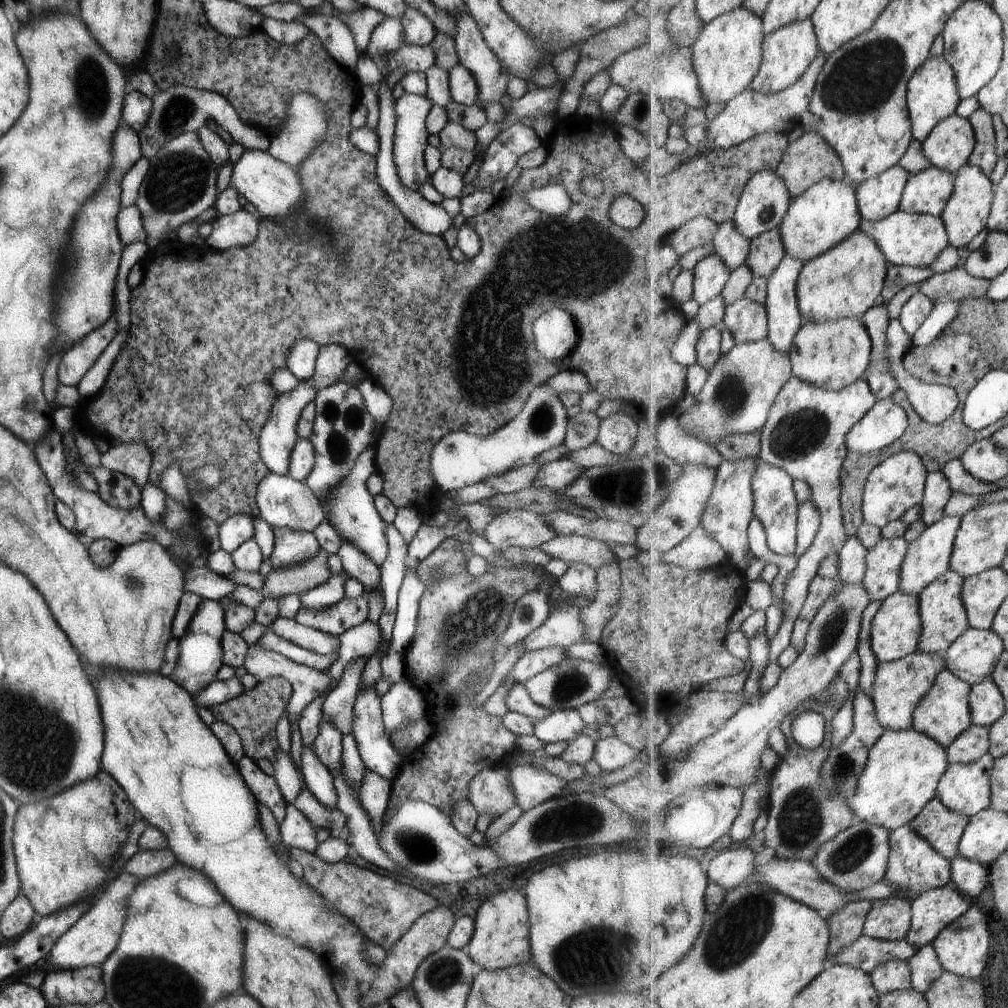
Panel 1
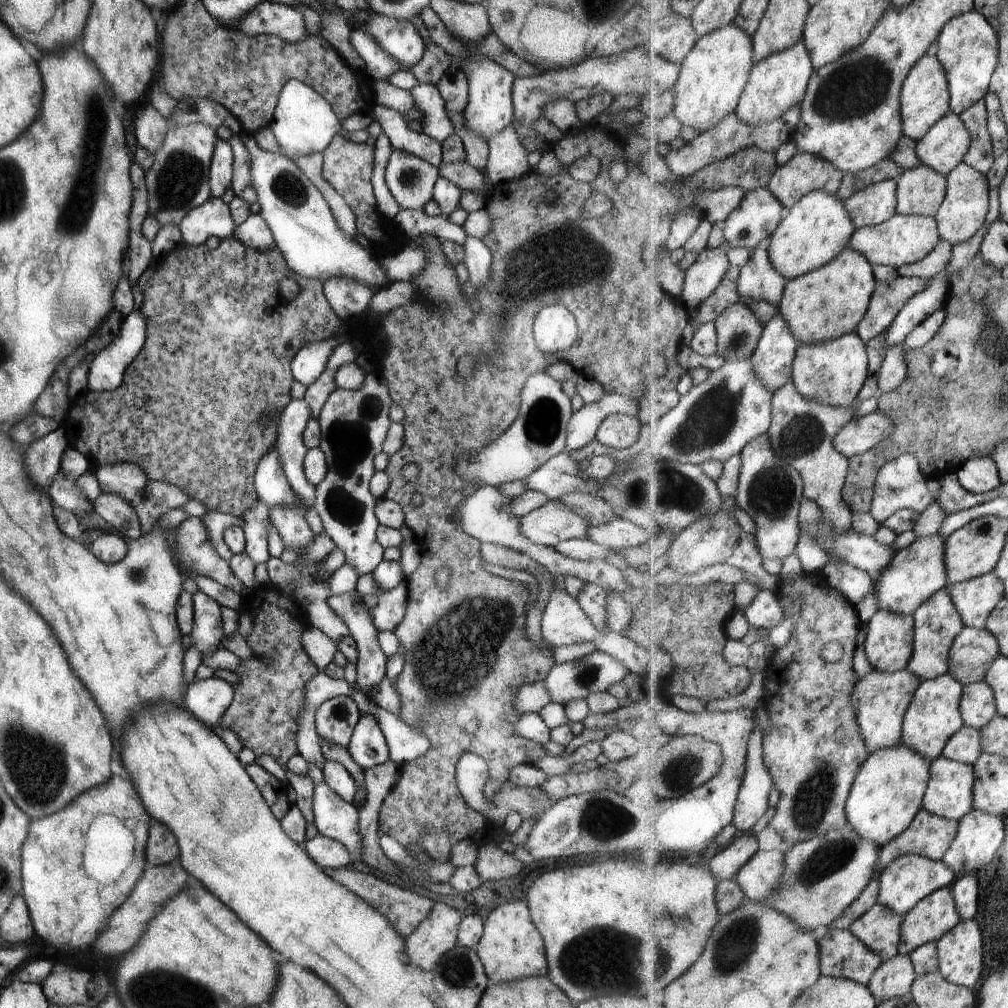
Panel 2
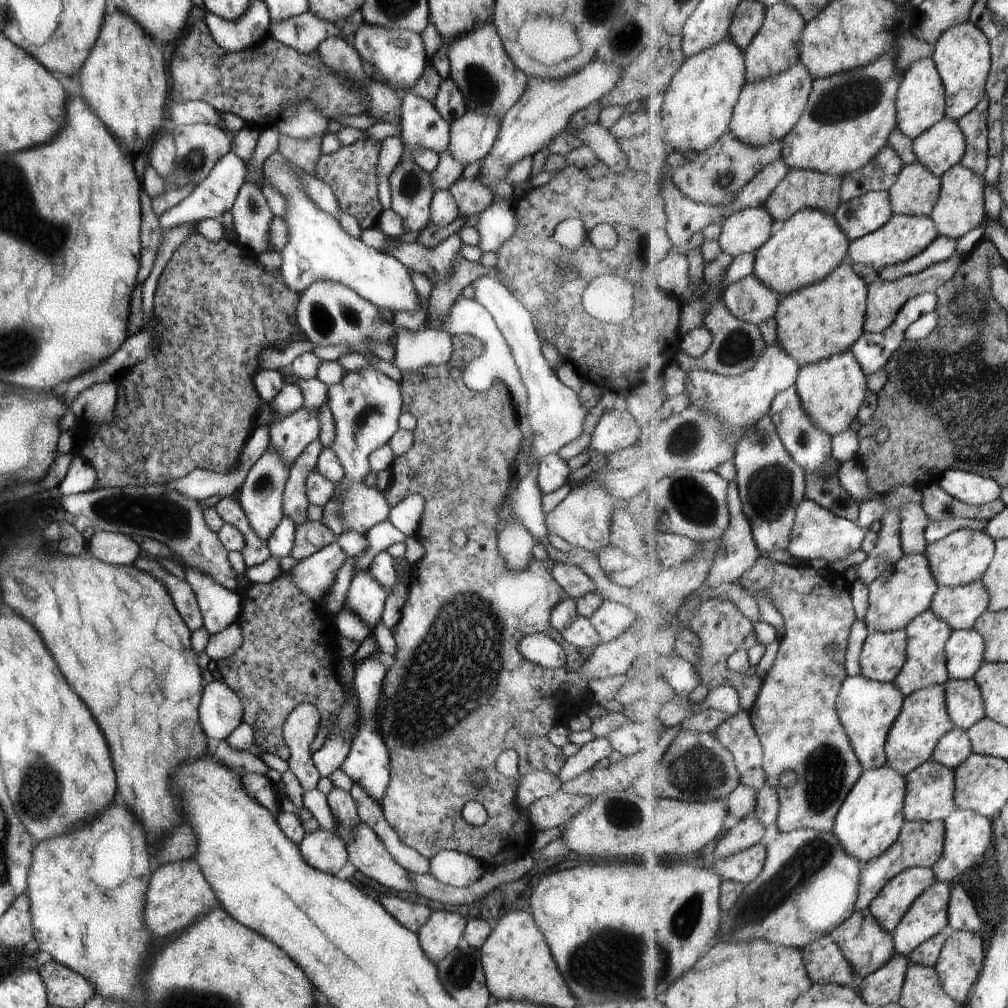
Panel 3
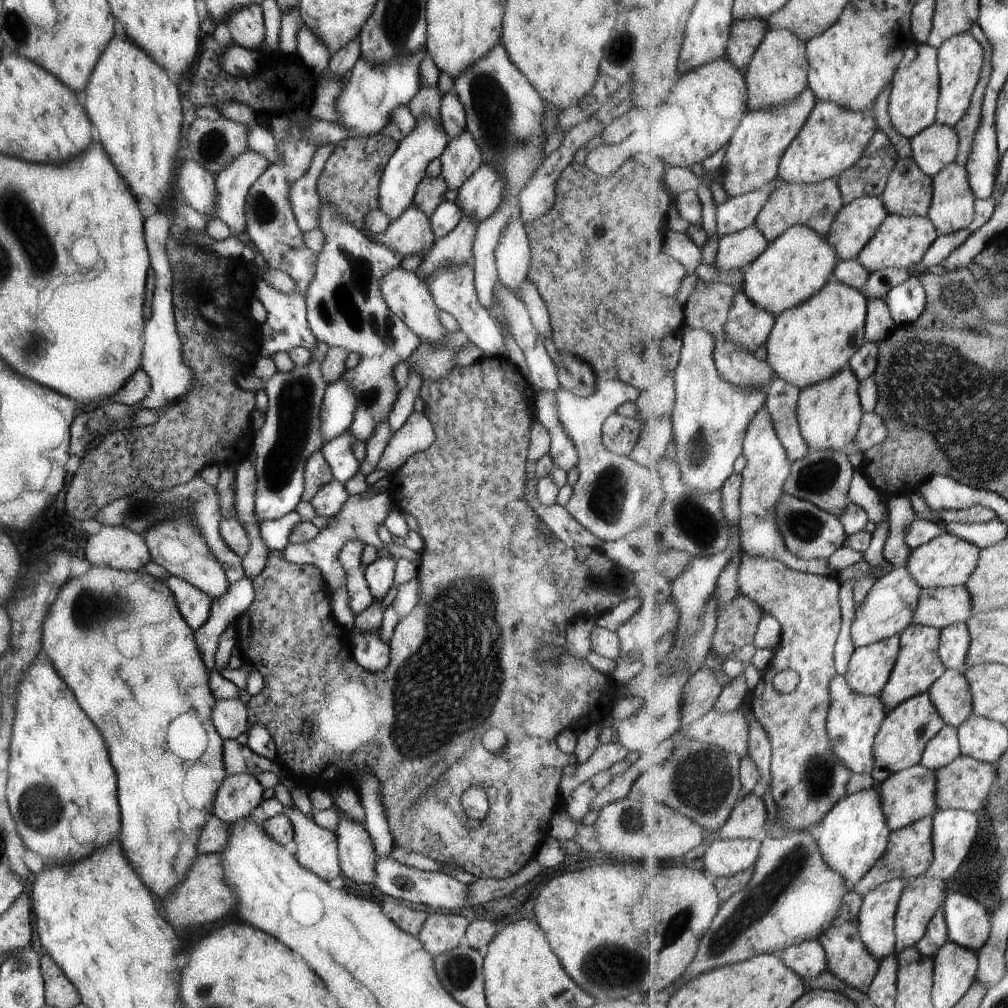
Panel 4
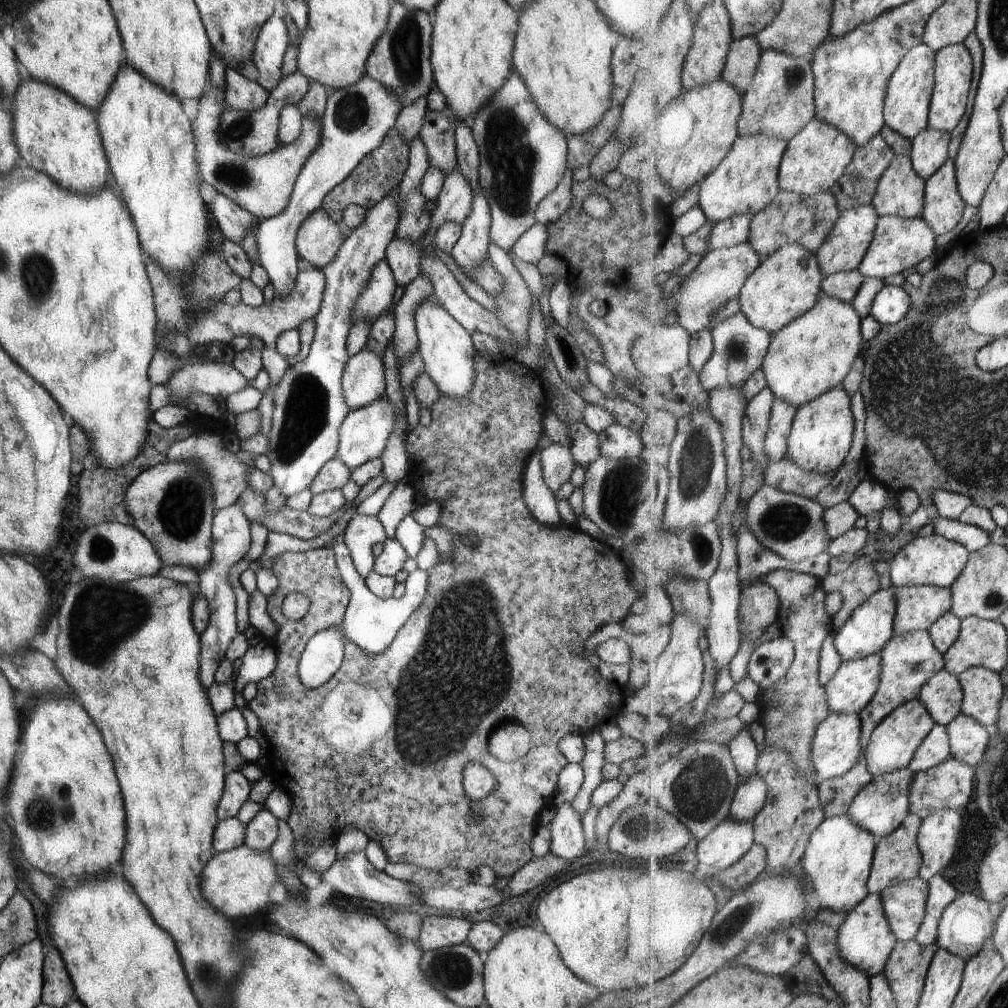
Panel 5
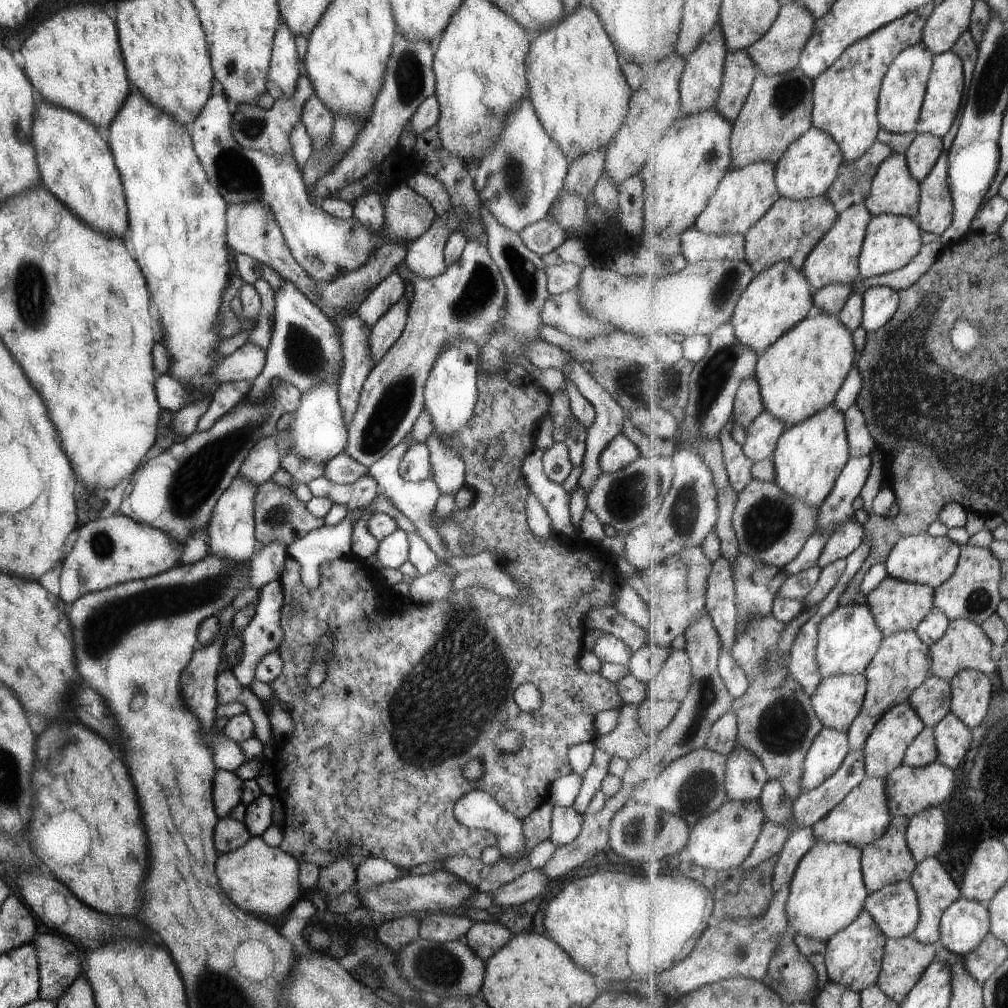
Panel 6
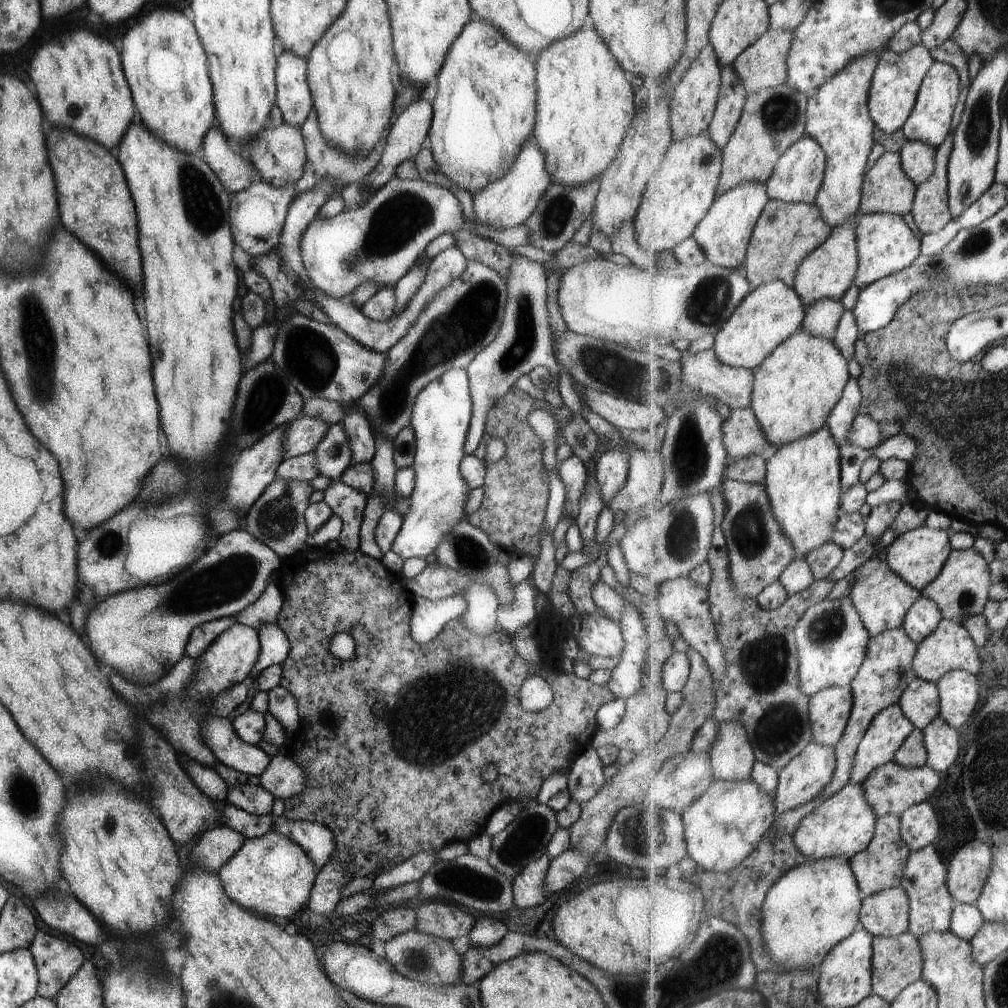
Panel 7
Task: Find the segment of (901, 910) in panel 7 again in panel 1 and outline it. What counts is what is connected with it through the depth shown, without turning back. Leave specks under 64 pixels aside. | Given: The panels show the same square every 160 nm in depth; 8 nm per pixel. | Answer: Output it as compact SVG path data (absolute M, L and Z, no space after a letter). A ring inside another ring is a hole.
M953 885L939 887L912 901L912 927L906 941L917 950L932 944L944 928L959 920L972 906Z

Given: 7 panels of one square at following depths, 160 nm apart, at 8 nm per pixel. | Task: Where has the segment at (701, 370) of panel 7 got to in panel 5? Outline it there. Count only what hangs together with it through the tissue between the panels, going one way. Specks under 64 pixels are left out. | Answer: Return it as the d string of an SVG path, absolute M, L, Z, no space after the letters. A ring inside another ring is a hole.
M766 386L748 402L742 422L744 444L751 450L751 455L766 473L766 468L773 463L765 452L764 446L768 433L775 394Z

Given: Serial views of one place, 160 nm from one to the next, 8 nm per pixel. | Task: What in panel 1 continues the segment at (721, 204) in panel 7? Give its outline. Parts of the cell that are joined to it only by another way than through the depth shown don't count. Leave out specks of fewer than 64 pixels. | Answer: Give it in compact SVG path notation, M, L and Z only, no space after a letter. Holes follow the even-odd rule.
M807 19L791 23L765 37L763 43L762 65L756 78L750 84L754 91L766 95L774 95L779 91L792 87L808 70L810 64L820 54L818 36L813 21Z

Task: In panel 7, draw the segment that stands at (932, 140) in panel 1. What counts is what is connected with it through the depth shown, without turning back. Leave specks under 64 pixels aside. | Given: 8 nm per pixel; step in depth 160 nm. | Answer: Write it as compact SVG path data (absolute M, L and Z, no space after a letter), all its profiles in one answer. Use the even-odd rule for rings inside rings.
M909 141L900 153L904 171L917 186L927 182L935 174L938 148L921 141Z

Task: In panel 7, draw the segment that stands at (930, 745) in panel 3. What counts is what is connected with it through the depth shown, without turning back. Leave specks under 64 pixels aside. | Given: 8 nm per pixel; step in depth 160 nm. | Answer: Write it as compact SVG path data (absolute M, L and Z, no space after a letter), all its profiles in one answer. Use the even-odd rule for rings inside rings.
M899 705L880 712L858 746L850 784L861 785L876 768L893 762L894 755L915 729Z

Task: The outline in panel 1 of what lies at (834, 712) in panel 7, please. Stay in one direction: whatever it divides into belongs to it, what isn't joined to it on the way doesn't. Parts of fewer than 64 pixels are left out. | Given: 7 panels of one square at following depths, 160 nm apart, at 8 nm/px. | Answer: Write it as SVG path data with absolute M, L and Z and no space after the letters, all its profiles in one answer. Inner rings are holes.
M901 590L883 600L879 612L875 615L871 629L871 644L879 662L893 662L907 658L920 650L924 635L924 624L920 612L919 596L905 594Z

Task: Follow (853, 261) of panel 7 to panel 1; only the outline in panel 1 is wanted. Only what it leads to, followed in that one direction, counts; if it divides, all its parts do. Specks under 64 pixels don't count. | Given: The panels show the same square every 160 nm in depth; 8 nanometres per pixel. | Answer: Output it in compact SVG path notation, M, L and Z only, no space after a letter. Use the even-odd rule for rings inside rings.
M900 164L857 186L857 202L863 218L885 220L901 211L902 196L911 174Z

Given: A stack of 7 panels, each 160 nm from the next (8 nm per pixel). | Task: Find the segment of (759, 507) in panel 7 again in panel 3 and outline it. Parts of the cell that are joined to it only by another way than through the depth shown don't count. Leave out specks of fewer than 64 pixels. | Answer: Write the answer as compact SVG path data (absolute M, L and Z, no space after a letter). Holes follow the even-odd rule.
M805 499L797 508L796 523L792 530L787 554L794 560L800 560L801 563L828 565L845 558L849 552L861 549L866 532L856 522L838 517L814 500Z

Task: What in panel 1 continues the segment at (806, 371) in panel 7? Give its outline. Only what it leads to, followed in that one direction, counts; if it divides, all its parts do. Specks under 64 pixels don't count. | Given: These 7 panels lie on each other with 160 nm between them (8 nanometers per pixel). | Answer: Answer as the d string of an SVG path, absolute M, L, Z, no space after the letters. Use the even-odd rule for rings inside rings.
M861 230L853 233L831 251L805 263L796 284L798 303L805 322L824 323L862 317L870 308L880 302L890 264L890 261L885 258L883 250L877 246L877 240L873 240Z

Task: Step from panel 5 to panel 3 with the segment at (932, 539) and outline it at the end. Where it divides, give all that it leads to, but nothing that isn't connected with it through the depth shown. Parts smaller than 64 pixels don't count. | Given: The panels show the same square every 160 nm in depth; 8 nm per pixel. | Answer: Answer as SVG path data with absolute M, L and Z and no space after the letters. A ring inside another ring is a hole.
M961 529L939 542L928 544L923 553L928 556L928 563L937 584L940 587L955 588L982 580L996 553L995 543L996 541L983 531Z

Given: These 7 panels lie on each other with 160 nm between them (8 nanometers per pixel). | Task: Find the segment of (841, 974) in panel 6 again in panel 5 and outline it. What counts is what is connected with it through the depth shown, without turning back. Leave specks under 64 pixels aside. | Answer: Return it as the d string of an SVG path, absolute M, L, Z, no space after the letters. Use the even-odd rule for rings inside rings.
M875 893L874 895L867 895L861 904L858 904L853 911L845 916L838 936L838 952L843 960L863 971L872 979L884 972L897 943L896 934L889 926L883 908L882 896Z

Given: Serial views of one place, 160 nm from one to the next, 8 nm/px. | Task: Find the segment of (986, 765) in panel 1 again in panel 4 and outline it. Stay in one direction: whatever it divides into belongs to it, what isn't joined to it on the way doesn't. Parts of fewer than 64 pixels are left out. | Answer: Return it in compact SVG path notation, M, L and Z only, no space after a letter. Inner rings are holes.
M917 765L893 774L885 782L879 784L881 804L885 808L885 816L889 818L889 826L894 831L906 828L941 811L937 804L937 771L928 770L924 765Z

